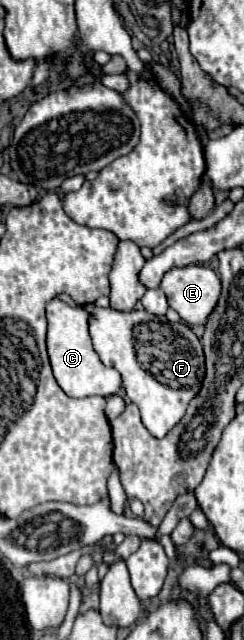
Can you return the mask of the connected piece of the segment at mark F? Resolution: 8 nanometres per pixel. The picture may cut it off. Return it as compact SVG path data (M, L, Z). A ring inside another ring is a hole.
M96 304L82 306L90 314L90 336L94 350L106 366L122 374L122 386L140 408L142 424L156 438L166 436L184 416L188 402L198 394L204 376L204 354L200 338L184 322L168 322L166 316L148 314L144 308L114 312Z

